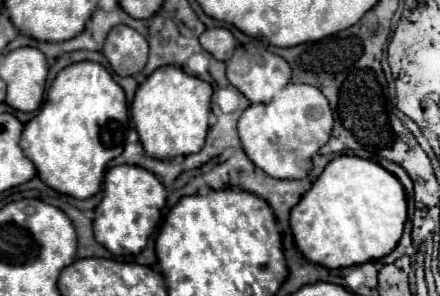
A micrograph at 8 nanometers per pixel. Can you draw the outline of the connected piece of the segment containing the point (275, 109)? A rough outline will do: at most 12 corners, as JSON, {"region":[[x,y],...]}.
{"region":[[289,83],[239,119],[247,157],[303,179],[333,127],[325,95]]}

